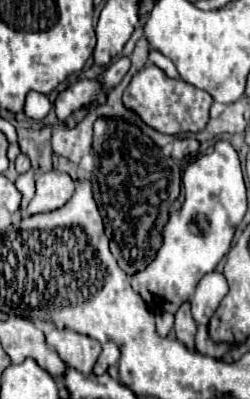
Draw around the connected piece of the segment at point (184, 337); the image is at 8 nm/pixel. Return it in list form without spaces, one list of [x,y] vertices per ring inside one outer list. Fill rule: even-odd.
[[[186,301],[178,311],[176,311],[176,337],[190,349],[194,349],[194,319],[190,317],[190,303]]]

